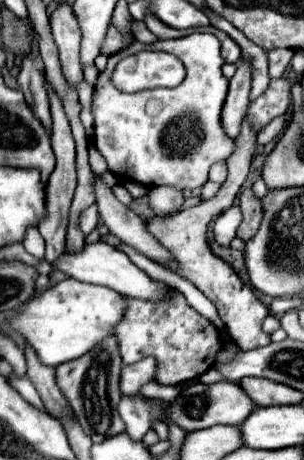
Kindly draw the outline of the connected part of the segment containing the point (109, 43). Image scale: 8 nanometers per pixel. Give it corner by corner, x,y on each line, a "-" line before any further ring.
110,25
110,31
108,31
108,35
106,35
106,43
102,45
102,53
112,55
112,53
116,53
116,51
120,51
120,49
124,49
124,47
126,47
126,45
124,45
122,35
118,33
118,29
116,29
114,25

